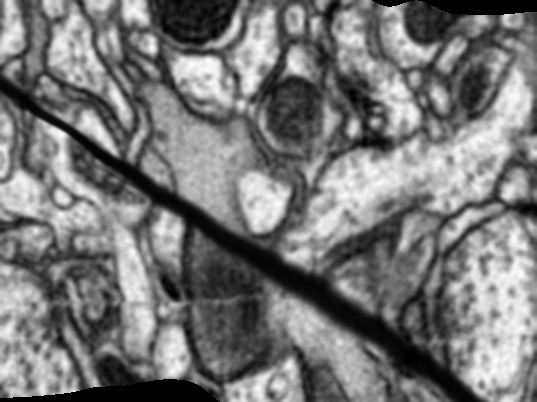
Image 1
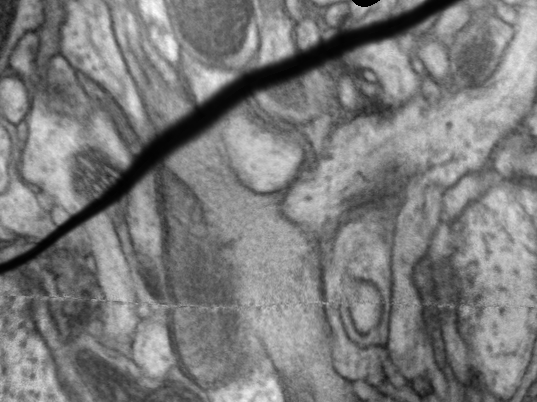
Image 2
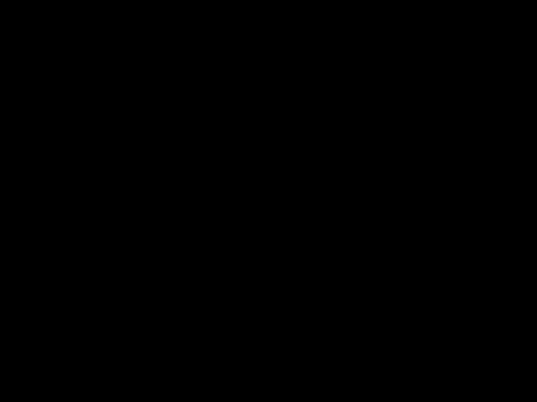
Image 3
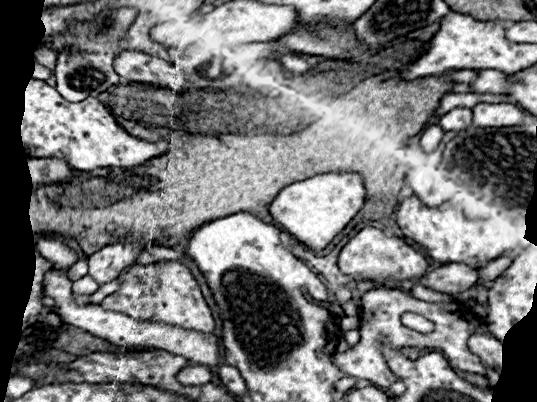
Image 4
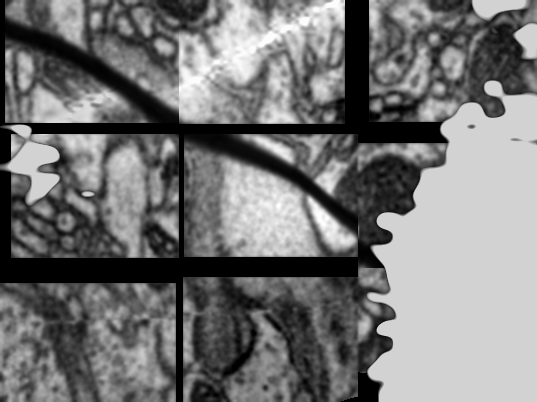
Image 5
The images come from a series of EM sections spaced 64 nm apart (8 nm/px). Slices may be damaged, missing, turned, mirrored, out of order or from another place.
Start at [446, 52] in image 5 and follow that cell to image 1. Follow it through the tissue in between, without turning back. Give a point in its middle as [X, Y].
[441, 101]

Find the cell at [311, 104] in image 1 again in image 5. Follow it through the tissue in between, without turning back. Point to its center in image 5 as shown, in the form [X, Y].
[276, 112]

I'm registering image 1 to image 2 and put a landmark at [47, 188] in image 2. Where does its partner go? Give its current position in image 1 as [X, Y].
[48, 172]

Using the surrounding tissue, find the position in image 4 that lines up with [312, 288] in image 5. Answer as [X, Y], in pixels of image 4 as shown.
[177, 203]

